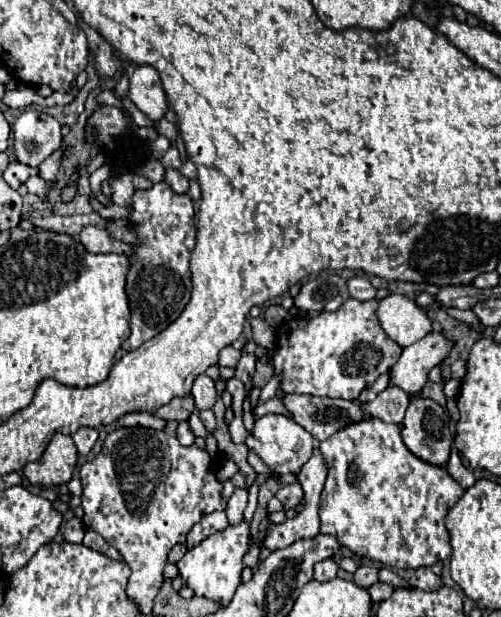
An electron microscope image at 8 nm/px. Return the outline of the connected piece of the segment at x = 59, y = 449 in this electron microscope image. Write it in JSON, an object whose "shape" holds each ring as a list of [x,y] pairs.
{"shape":[[[55,434],[43,452],[43,456],[27,464],[23,468],[23,474],[31,484],[39,484],[43,488],[67,484],[73,476],[73,470],[77,466],[77,448],[71,440],[71,436]]]}

